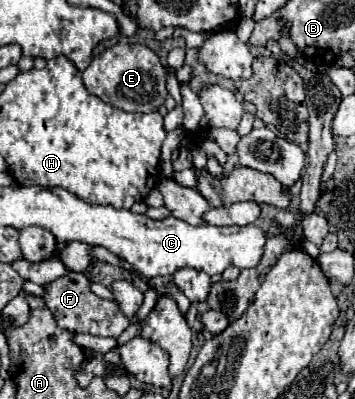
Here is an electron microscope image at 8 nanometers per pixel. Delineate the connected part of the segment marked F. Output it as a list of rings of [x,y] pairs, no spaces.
[[[68,272],[58,280],[44,286],[44,302],[48,310],[54,314],[60,328],[80,334],[94,334],[94,336],[112,336],[118,338],[128,326],[130,318],[126,318],[114,300],[102,300],[90,290],[90,280],[82,272]]]

